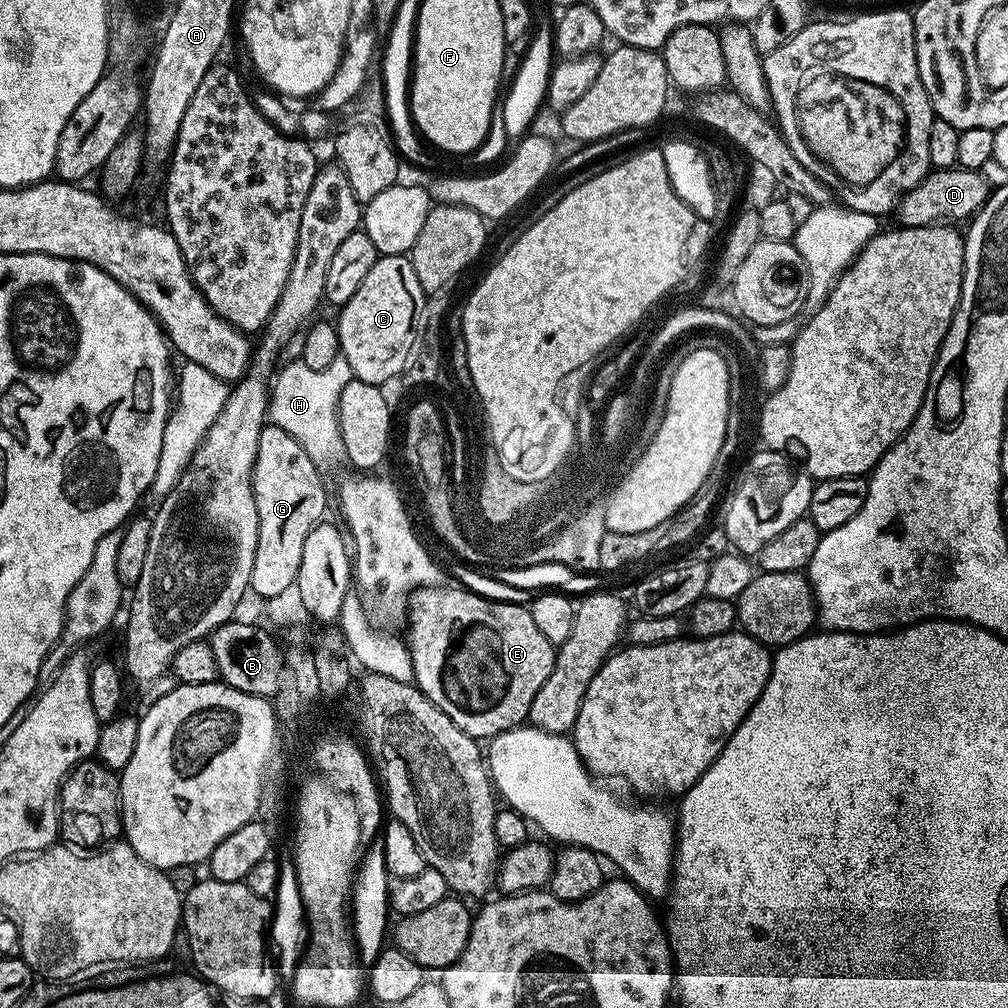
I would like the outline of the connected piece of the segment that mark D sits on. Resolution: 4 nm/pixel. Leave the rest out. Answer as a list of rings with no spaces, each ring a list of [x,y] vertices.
[[[938,168],[929,171],[918,186],[911,188],[894,209],[899,223],[905,228],[917,228],[923,224],[956,222],[952,220],[971,221],[972,217],[983,208],[990,197],[990,187],[980,177],[979,171],[971,168]]]

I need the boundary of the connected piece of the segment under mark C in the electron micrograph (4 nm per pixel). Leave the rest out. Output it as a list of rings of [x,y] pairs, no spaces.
[[[377,255],[370,274],[362,278],[362,286],[354,290],[354,298],[343,304],[340,317],[334,320],[340,356],[348,363],[347,371],[355,379],[381,386],[388,378],[401,375],[418,320],[418,306],[423,305],[425,297],[407,255]]]

